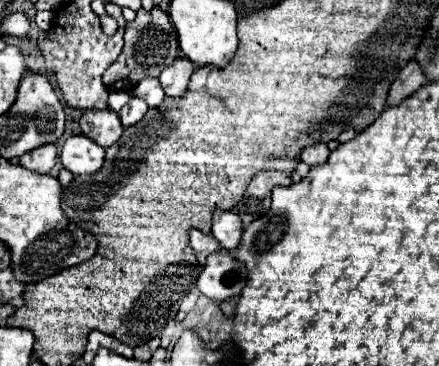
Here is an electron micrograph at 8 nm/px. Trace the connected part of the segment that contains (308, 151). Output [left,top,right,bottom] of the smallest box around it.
[301,142,329,166]

